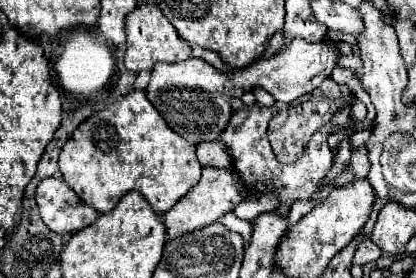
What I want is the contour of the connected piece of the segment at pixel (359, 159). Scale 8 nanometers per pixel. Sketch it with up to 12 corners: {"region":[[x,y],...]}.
{"region":[[364,145],[352,151],[350,165],[356,177],[368,175],[370,161]]}

